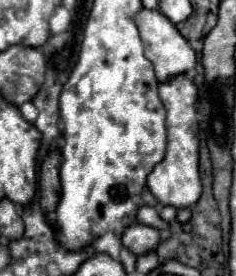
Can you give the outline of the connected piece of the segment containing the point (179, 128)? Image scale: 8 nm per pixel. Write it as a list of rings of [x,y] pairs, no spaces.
[[[175,75],[159,83],[159,97],[167,109],[167,153],[157,167],[153,167],[147,187],[163,205],[173,205],[177,209],[191,207],[201,197],[199,179],[199,139],[197,139],[197,85],[189,75]]]

